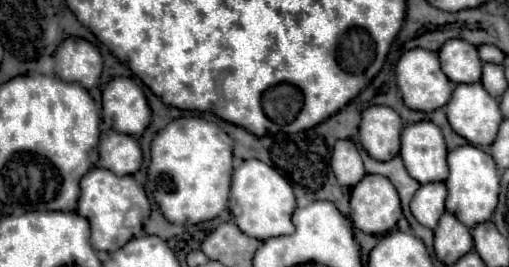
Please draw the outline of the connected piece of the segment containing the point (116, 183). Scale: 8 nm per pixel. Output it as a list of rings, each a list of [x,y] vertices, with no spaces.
[[[91,168],[81,178],[81,196],[77,214],[91,222],[91,246],[95,250],[117,250],[121,244],[141,232],[143,220],[149,216],[149,198],[133,176],[115,176],[105,168]]]

